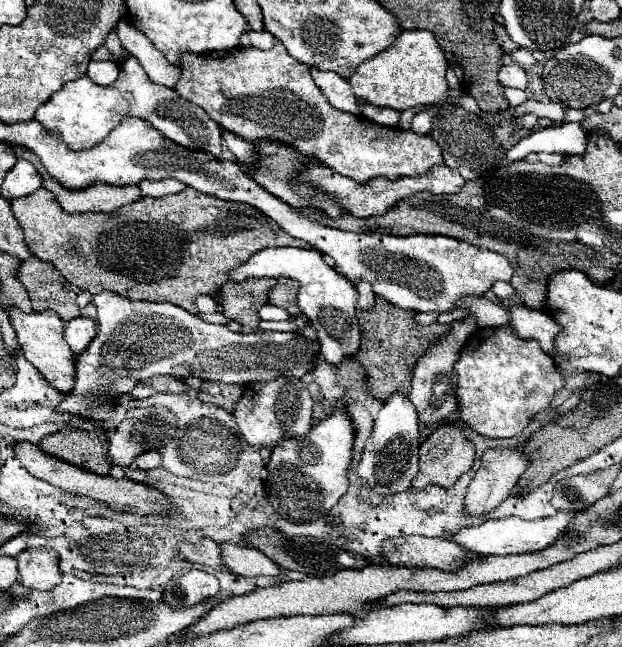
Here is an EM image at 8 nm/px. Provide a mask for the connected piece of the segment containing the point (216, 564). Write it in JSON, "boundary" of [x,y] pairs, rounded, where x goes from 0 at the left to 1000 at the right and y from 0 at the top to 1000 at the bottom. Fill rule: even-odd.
{"boundary":[[[326,832],[320,841],[288,841],[288,862],[336,875],[349,884],[365,884],[365,875],[355,866],[355,847],[339,832]]]}

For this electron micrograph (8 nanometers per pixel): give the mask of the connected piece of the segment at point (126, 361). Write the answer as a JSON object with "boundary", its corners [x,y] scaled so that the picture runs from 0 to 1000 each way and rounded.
{"boundary":[[[162,451],[150,457],[150,470],[156,473],[156,519],[140,535],[140,541],[121,560],[121,597],[105,612],[101,624],[92,628],[95,637],[124,640],[127,646],[169,652],[175,649],[180,628],[188,624],[188,612],[207,609],[220,590],[230,590],[246,581],[275,581],[275,584],[320,584],[320,587],[346,587],[362,594],[404,594],[413,587],[439,587],[445,581],[484,584],[487,578],[506,569],[513,553],[513,532],[494,526],[474,513],[371,513],[365,504],[346,504],[320,488],[304,485],[301,479],[278,473],[272,467],[217,467],[182,451]]]}

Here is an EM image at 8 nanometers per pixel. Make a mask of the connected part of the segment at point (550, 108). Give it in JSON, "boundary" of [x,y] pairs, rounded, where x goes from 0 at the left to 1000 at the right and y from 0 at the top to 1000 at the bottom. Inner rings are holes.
{"boundary":[[[847,155],[844,161],[831,164],[831,167],[818,167],[828,179],[838,176],[863,176],[863,179],[876,179],[886,182],[892,192],[905,192],[908,185],[908,164],[895,161],[895,158],[860,158],[860,155]]]}

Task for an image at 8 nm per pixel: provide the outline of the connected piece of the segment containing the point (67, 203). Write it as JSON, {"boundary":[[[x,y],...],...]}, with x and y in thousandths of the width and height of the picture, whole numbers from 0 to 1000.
{"boundary":[[[47,232],[34,238],[40,247],[47,247],[59,266],[69,275],[69,287],[82,294],[98,315],[105,328],[182,328],[201,315],[220,312],[227,306],[223,287],[207,287],[207,291],[188,291],[188,287],[172,287],[172,284],[146,284],[143,291],[133,291],[130,297],[111,297],[108,291],[98,291],[92,278],[85,278],[76,266],[66,247]]]}

